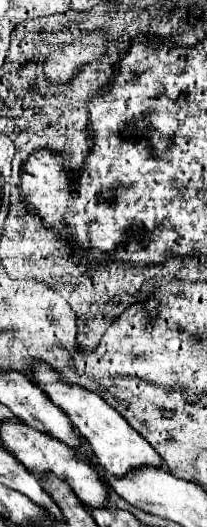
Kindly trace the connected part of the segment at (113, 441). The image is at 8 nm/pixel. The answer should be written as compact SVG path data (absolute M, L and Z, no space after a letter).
M37 363L33 367L33 381L49 395L49 399L61 407L73 425L81 431L81 435L89 441L91 451L95 453L95 461L109 473L109 475L127 475L135 471L135 467L161 467L163 459L159 453L135 431L129 423L119 415L103 397L89 393L77 385L69 385L45 363Z

